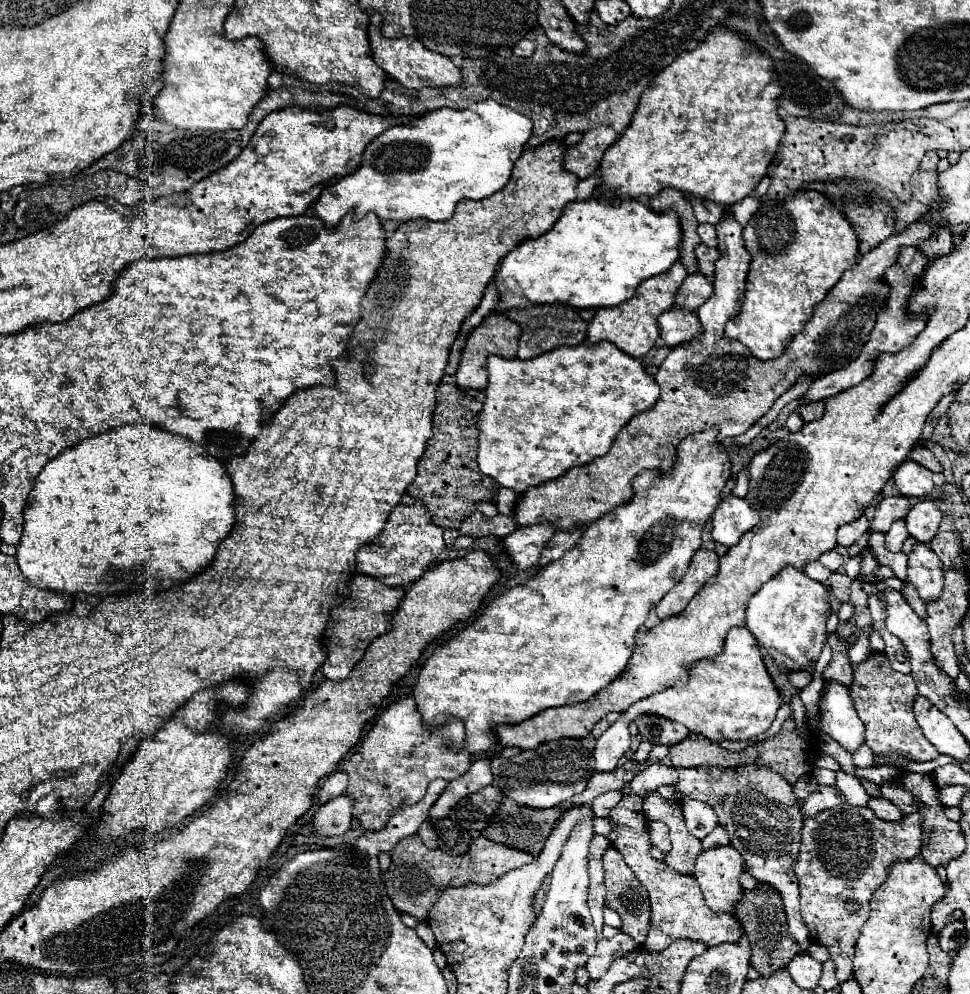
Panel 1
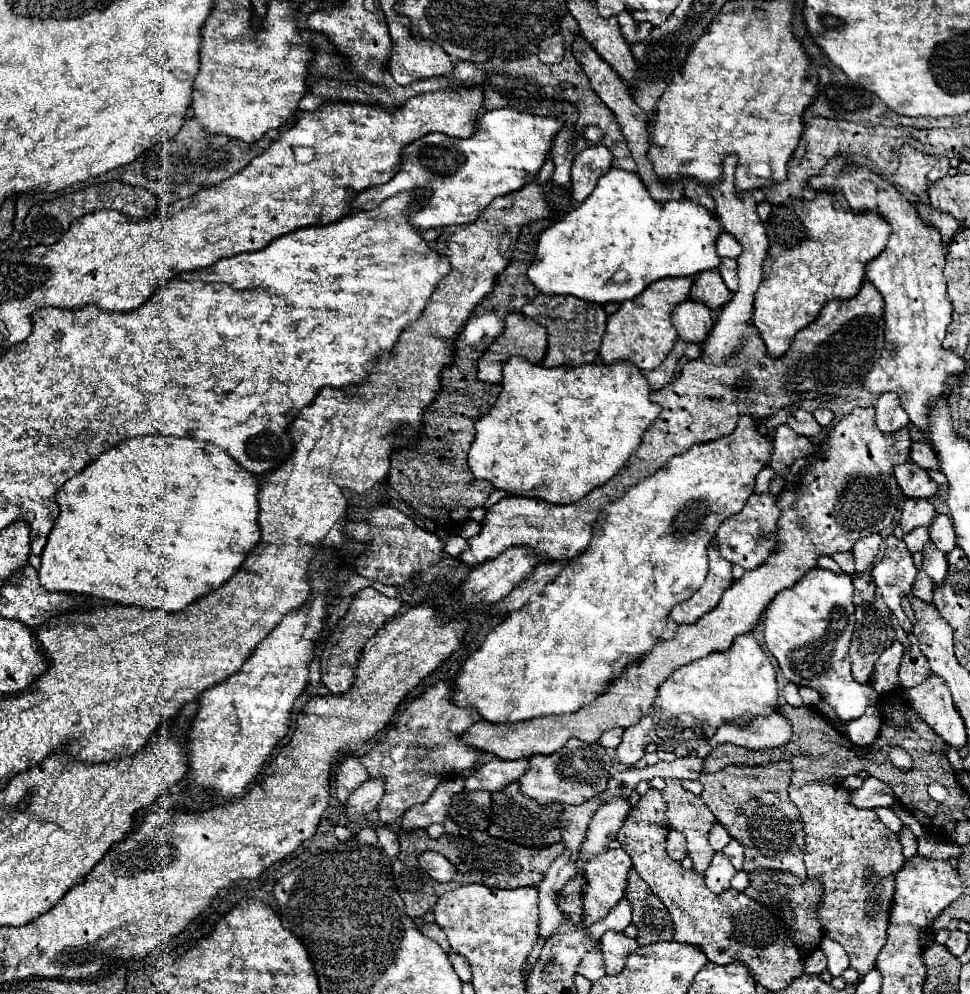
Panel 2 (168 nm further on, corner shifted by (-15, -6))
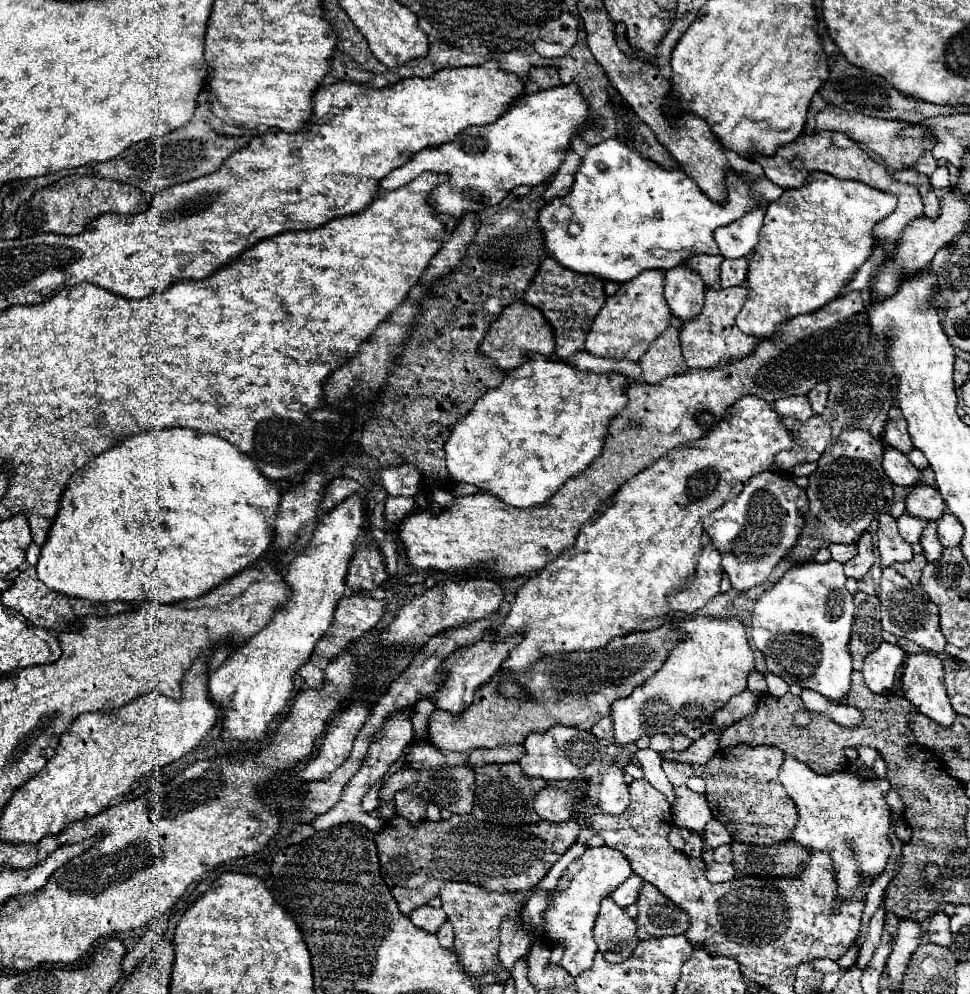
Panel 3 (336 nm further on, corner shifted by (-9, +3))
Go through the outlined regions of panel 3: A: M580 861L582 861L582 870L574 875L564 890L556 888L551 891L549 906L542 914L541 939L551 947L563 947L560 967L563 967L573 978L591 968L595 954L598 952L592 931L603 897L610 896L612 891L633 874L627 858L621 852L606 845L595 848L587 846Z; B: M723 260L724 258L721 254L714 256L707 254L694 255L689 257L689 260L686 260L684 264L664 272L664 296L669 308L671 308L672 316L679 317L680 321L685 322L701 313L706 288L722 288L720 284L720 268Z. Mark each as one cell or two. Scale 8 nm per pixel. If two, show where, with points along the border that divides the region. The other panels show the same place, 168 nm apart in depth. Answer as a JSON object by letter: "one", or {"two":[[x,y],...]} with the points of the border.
{"A":"one","B":{"two":[[684,264],[686,263],[700,277],[706,287]]}}

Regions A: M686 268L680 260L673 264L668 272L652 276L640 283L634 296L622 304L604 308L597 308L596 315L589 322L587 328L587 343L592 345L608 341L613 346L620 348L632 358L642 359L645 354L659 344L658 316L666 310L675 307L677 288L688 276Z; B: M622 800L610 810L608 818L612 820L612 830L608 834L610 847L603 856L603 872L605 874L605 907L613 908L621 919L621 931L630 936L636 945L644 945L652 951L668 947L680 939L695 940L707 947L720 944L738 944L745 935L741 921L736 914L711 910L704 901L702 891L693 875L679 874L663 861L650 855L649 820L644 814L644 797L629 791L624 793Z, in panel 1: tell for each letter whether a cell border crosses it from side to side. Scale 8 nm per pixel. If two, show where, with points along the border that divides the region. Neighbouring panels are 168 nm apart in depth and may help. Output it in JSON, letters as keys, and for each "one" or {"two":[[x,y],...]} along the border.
{"A":"one","B":{"two":[[610,845],[620,854],[623,861],[647,893],[650,904],[650,918],[644,944]]}}

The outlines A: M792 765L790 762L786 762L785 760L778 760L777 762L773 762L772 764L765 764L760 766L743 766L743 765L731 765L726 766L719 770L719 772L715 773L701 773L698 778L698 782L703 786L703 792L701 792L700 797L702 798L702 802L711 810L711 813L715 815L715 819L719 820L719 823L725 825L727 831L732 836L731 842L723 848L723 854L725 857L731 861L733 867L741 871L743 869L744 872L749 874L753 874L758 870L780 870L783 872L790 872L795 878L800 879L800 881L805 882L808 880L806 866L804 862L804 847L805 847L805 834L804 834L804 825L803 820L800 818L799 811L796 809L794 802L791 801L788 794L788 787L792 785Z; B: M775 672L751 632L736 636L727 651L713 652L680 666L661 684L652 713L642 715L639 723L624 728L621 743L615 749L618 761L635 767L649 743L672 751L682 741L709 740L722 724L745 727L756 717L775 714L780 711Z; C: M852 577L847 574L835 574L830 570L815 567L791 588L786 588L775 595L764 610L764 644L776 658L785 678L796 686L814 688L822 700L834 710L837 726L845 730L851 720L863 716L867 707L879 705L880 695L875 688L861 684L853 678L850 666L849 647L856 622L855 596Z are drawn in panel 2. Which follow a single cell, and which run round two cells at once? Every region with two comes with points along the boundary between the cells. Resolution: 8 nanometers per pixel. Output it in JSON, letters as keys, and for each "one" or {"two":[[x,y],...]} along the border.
{"A":{"two":[[732,838],[734,837],[743,847],[742,868]]},"B":"one","C":"one"}

